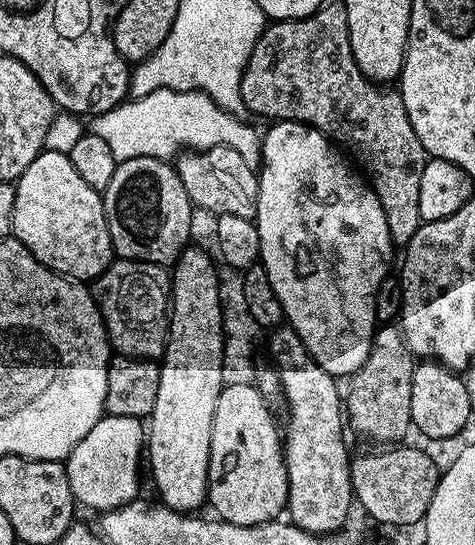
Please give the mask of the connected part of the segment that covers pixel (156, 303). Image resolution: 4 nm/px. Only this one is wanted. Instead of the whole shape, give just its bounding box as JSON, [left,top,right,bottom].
[93,258,171,360]

